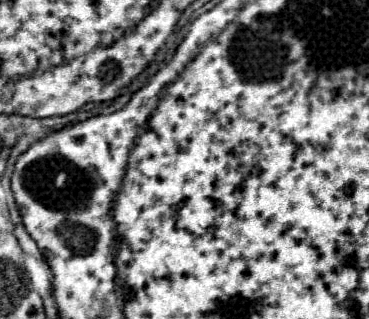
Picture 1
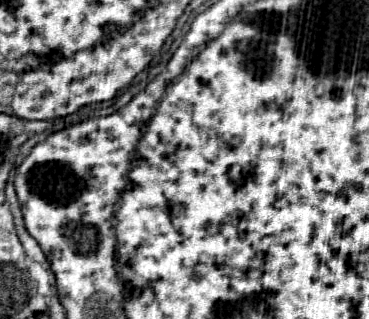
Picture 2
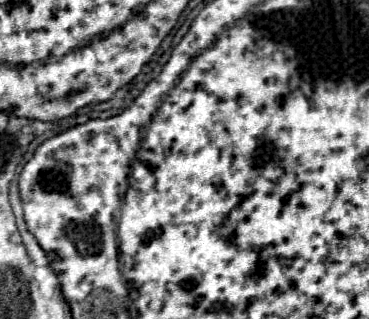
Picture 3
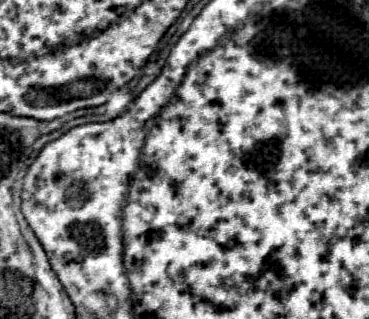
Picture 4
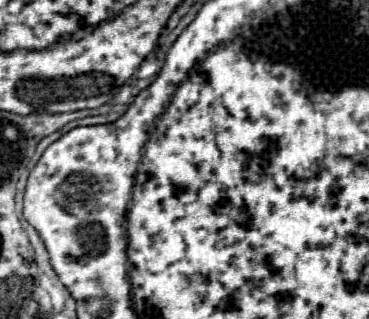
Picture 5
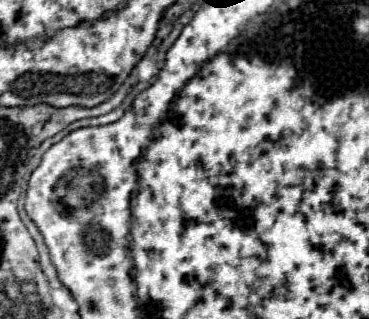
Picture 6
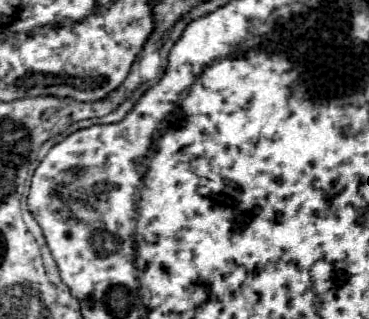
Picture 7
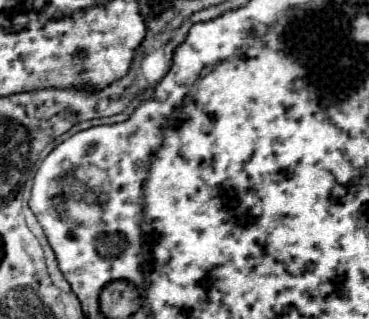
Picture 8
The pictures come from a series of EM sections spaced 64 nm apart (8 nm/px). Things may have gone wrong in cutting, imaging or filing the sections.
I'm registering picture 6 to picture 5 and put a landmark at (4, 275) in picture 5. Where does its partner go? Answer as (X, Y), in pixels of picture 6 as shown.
(4, 275)

